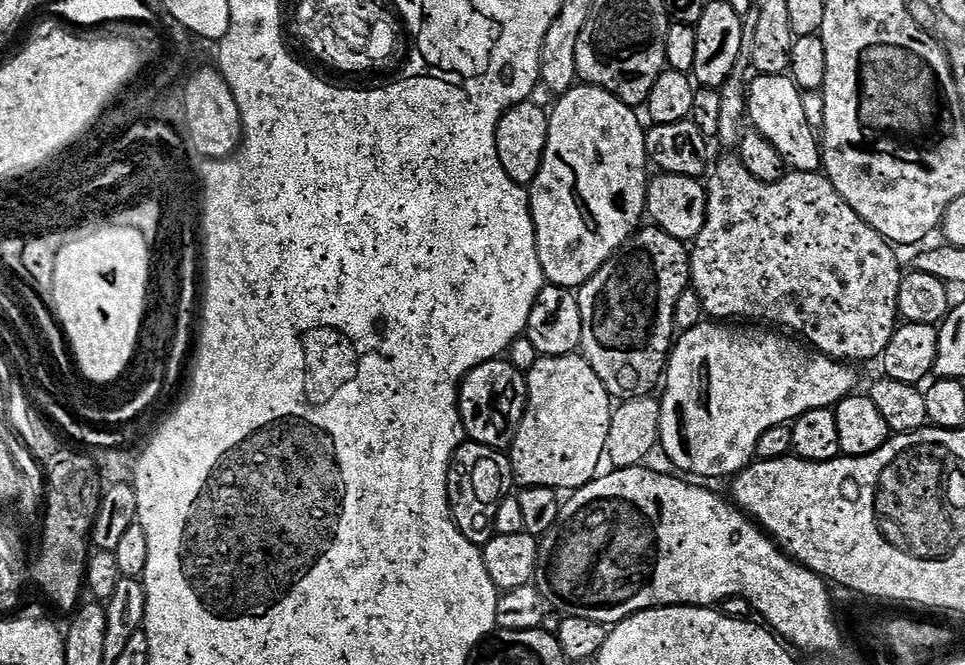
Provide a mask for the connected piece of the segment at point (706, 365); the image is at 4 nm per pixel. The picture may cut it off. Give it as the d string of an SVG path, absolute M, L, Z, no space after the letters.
M728 322L708 323L712 324L694 325L681 340L679 337L679 339L675 341L672 355L666 369L666 384L668 382L668 389L665 390L664 396L662 395L662 401L660 403L659 447L662 449L662 452L664 448L665 454L672 459L674 467L681 468L681 470L676 470L679 470L681 473L689 472L689 474L684 473L689 477L700 478L696 476L705 476L708 480L716 480L719 476L728 476L727 478L735 477L757 459L756 447L759 446L760 439L762 439L771 428L776 428L779 424L785 424L785 426L791 425L793 422L799 420L801 416L805 416L806 413L813 412L819 408L832 408L839 404L840 401L845 400L847 396L851 396L857 391L856 372L852 369L855 367L834 360L832 357L824 355L823 352L815 351L811 347L805 346L799 339L793 338L791 335L781 334L779 331L769 330L764 326L740 327L733 326Z

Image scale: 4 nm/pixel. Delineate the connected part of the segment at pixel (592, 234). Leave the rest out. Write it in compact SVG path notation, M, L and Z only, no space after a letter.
M575 86L556 102L556 109L551 109L548 121L544 161L530 185L532 221L536 227L538 254L545 281L558 288L576 290L589 283L592 275L628 239L629 243L641 227L640 219L645 219L648 203L650 143L646 128L636 117L637 109L605 88Z

